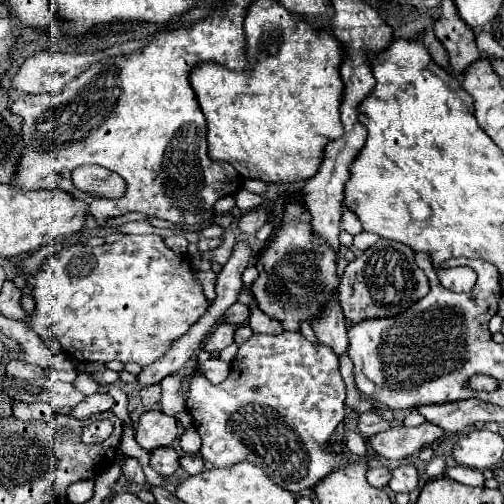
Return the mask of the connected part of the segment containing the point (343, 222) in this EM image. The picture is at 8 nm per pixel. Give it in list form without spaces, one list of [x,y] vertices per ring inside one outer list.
[[[348,209],[348,215],[342,215],[342,217],[340,217],[340,227],[342,227],[344,231],[348,231],[350,235],[362,233],[362,225],[360,225],[358,217],[354,215],[354,211],[350,211],[350,209]]]

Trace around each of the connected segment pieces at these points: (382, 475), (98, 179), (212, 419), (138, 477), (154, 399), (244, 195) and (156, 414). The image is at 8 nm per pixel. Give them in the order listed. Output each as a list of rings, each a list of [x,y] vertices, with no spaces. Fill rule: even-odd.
[[[380,467],[380,469],[370,469],[366,477],[368,477],[368,483],[370,483],[372,487],[382,489],[382,487],[384,487],[384,485],[388,485],[388,481],[390,481],[390,471],[388,471],[386,467]]]
[[[76,167],[72,181],[80,191],[112,200],[121,197],[126,190],[124,179],[102,167]]]
[[[284,331],[280,335],[252,335],[240,345],[232,362],[232,373],[220,385],[212,385],[198,367],[192,367],[186,409],[194,417],[194,427],[202,437],[200,455],[204,461],[214,467],[250,461],[264,467],[268,477],[282,489],[298,493],[302,489],[312,489],[318,481],[350,461],[346,453],[330,451],[330,435],[344,419],[344,399],[346,389],[338,371],[338,355],[320,341],[308,341],[300,331]]]
[[[124,457],[120,467],[122,467],[122,475],[126,477],[126,481],[130,481],[130,483],[140,483],[140,485],[146,485],[146,483],[148,483],[138,459],[134,459],[134,457]]]
[[[152,385],[150,389],[142,389],[140,391],[140,397],[142,397],[142,403],[146,407],[152,407],[160,401],[160,385]]]
[[[238,189],[234,193],[234,199],[236,199],[236,205],[242,209],[242,211],[250,211],[250,209],[256,209],[262,205],[262,197],[256,195],[256,193],[250,193],[246,189]]]
[[[148,409],[140,415],[134,439],[138,445],[146,451],[152,451],[156,447],[166,447],[172,445],[178,435],[178,423],[176,417],[166,415],[160,409]]]

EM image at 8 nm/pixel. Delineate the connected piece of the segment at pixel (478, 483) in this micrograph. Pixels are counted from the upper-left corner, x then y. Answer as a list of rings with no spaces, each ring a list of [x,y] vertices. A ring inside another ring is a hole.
[[[452,465],[446,469],[446,477],[470,485],[470,487],[484,487],[484,477],[482,471],[476,469],[466,469],[466,465]]]

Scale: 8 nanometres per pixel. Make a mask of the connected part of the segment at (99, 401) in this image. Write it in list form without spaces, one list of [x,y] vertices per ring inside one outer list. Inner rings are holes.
[[[94,393],[94,395],[88,395],[86,401],[82,401],[80,405],[76,405],[68,415],[76,417],[76,419],[86,419],[90,415],[108,411],[112,405],[114,405],[114,399],[110,395],[106,395],[106,393]]]

